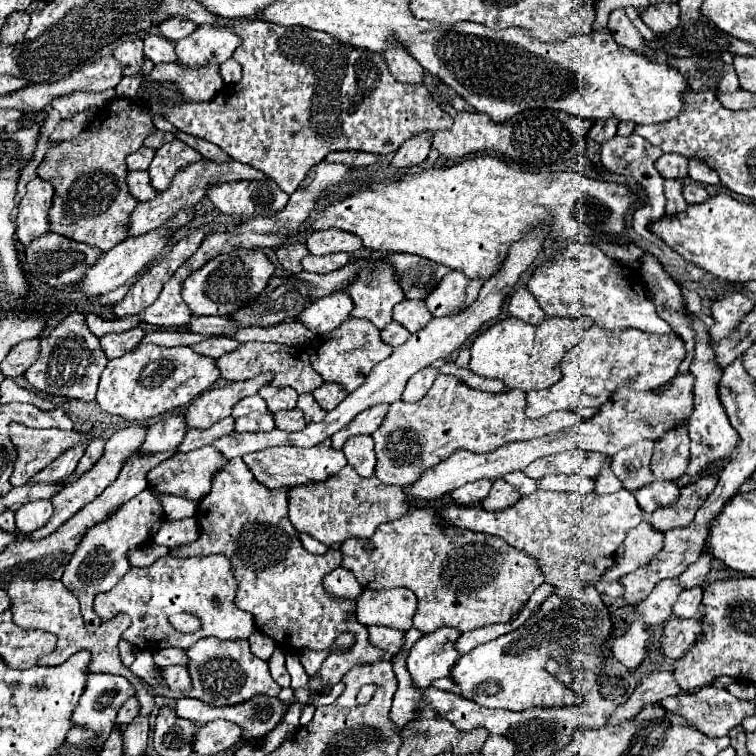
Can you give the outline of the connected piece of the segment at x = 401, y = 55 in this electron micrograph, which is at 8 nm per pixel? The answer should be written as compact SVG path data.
M391 46L387 52L385 52L385 60L387 60L387 66L389 66L389 72L395 76L397 82L401 84L411 84L411 86L421 86L423 84L423 78L425 78L425 70L423 66L407 54L405 48L399 48L399 46Z

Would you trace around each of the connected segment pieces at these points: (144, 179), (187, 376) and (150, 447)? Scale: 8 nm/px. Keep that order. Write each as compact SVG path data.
M129 172L127 174L127 186L129 186L129 192L135 194L135 198L141 202L159 196L159 190L153 190L151 178L147 172Z
M143 344L131 354L109 360L101 374L95 400L103 412L119 414L129 422L145 422L167 410L181 408L209 390L221 376L215 362L215 358L195 354L191 346L163 348L157 344Z
M183 414L159 418L157 422L151 424L151 430L147 432L141 450L143 454L161 454L163 450L175 450L181 444L185 432L187 426Z

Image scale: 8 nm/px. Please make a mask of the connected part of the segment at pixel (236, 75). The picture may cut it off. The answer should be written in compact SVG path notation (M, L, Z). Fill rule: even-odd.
M229 58L227 62L221 64L221 78L231 84L231 82L239 82L241 80L241 66L239 62L235 62L233 58Z

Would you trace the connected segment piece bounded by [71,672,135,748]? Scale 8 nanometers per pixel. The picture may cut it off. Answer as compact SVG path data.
M93 672L87 676L85 692L75 708L71 720L77 726L93 728L99 734L97 748L101 748L111 734L115 716L127 698L135 696L135 686L123 676Z

